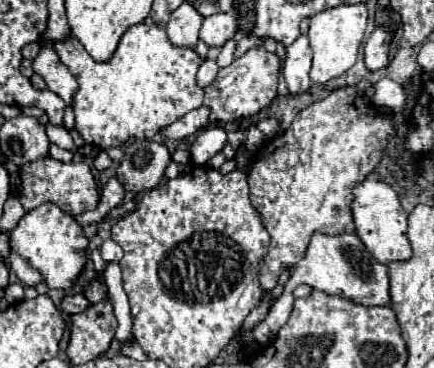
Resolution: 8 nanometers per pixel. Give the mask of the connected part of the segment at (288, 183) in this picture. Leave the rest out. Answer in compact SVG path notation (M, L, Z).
M367 82L333 90L321 102L303 108L293 124L259 152L259 160L254 163L247 179L251 204L261 212L263 226L271 234L271 244L261 268L263 300L249 314L241 330L249 332L265 318L269 292L275 288L277 276L285 266L293 266L305 256L313 232L355 232L351 218L355 182L361 182L379 164L387 140L393 134L387 108L377 108L375 116L371 116L371 90L373 88Z

